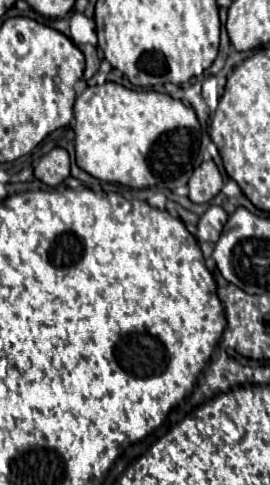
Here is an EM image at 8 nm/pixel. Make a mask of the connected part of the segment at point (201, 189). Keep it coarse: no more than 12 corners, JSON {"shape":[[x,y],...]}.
{"shape":[[203,162],[189,178],[189,200],[207,204],[223,180],[215,162]]}

